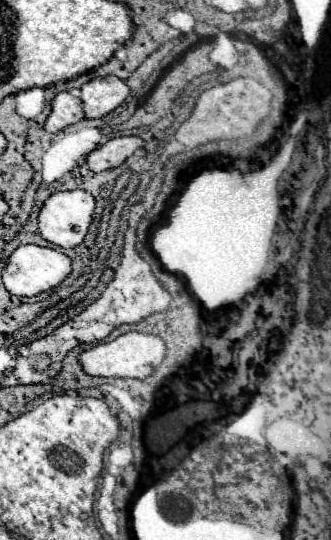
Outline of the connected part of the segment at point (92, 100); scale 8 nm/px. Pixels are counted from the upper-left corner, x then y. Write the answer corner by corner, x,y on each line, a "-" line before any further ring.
115,75
95,77
81,87
81,99
85,103
85,117
97,119
117,109
129,95
129,87

